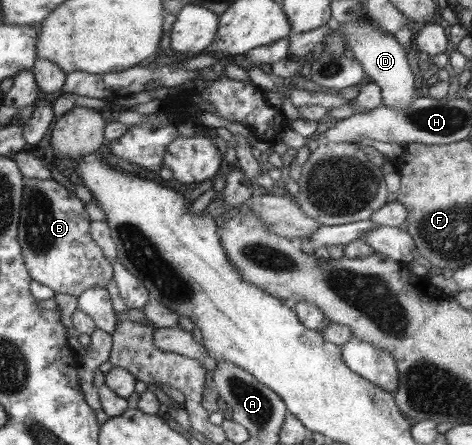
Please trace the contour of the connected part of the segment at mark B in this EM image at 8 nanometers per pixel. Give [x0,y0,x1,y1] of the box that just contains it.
[19,179,113,297]

